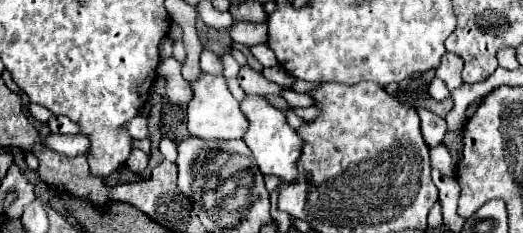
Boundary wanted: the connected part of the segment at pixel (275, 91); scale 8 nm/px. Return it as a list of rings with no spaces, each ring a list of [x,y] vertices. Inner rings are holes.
[[[244,65],[238,71],[238,81],[240,81],[240,87],[248,95],[250,93],[258,93],[258,95],[270,97],[274,101],[280,101],[282,103],[282,109],[284,109],[284,99],[282,99],[282,91],[284,89],[278,83],[272,83],[270,79],[266,79],[260,71],[254,71],[250,65]]]

